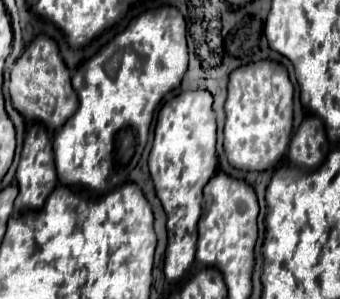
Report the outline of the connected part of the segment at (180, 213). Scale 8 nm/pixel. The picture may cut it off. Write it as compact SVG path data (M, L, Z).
M182 92L164 104L158 116L148 166L156 196L160 198L168 216L168 248L164 274L168 282L180 282L188 274L196 256L196 224L202 214L202 190L218 170L216 116L212 110L210 92Z

